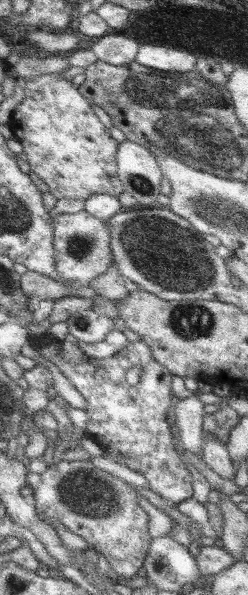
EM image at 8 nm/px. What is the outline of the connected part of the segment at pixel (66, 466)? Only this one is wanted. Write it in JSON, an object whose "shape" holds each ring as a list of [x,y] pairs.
{"shape":[[[60,460],[41,474],[28,470],[27,483],[33,489],[32,500],[38,516],[51,523],[46,516],[63,523],[100,551],[117,575],[133,578],[144,567],[144,559],[151,545],[148,530],[149,516],[141,507],[141,493],[127,482],[97,468],[88,460]]]}

